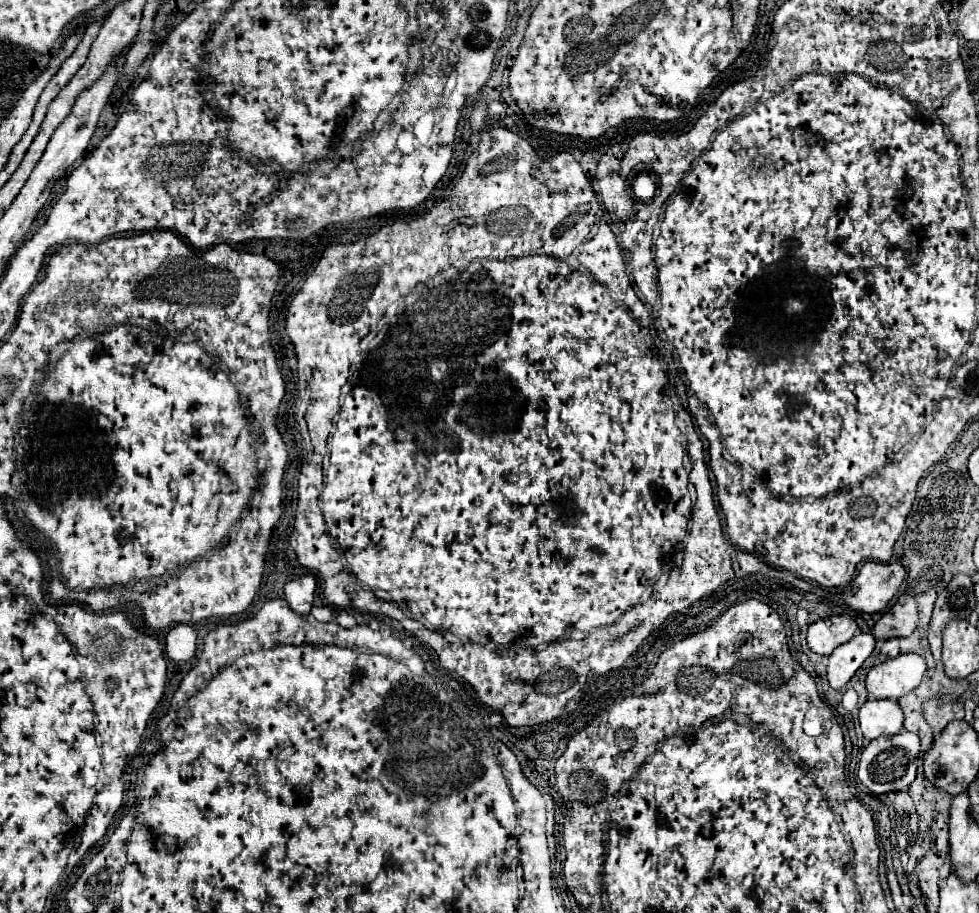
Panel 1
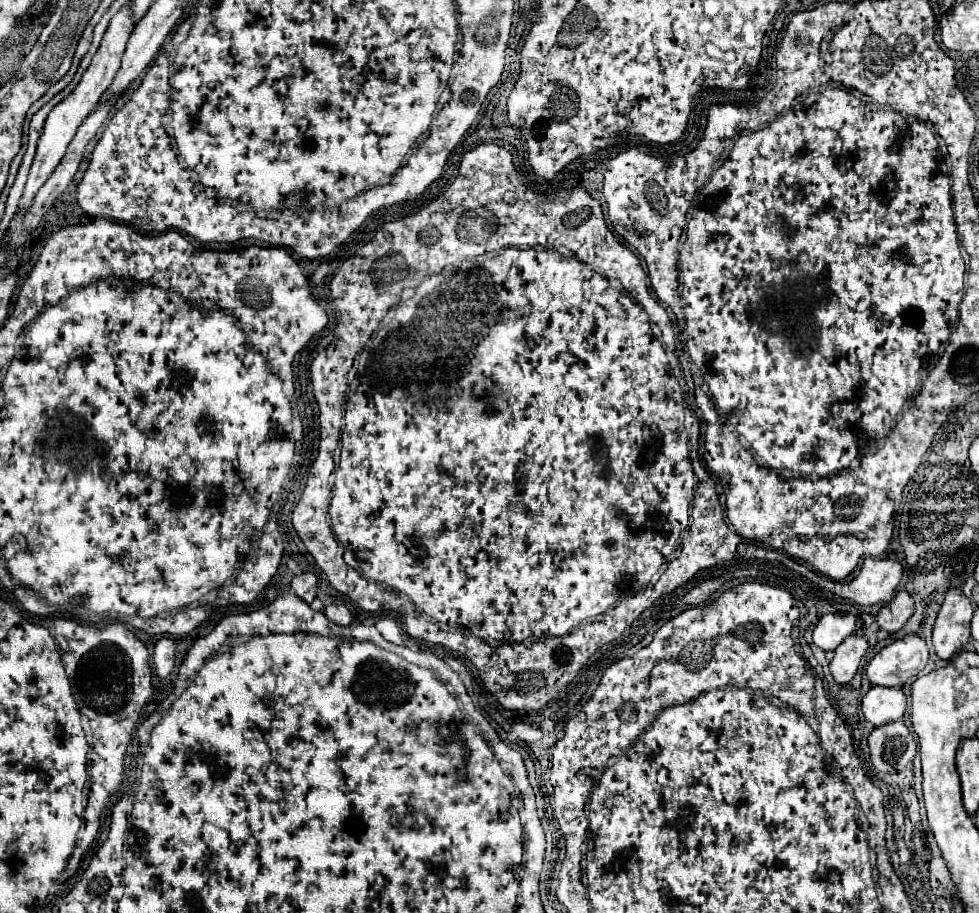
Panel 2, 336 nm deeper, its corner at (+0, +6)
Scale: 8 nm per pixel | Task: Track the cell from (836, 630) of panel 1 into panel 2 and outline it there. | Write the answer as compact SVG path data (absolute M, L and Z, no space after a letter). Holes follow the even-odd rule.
M823 615L813 629L813 643L823 651L835 649L845 637L855 633L855 615Z

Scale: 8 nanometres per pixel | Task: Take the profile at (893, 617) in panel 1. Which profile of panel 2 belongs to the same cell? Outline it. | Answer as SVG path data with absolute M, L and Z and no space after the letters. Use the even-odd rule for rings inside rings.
M899 591L891 603L881 607L881 611L877 613L877 623L883 631L897 633L913 615L913 611L915 611L915 605L911 595L907 591Z

